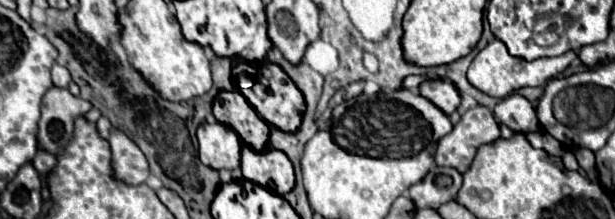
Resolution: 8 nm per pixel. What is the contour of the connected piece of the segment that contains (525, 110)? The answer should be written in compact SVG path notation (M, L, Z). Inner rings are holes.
M511 94L497 102L493 114L499 122L509 126L513 132L535 132L539 130L539 122L531 102L519 94Z

